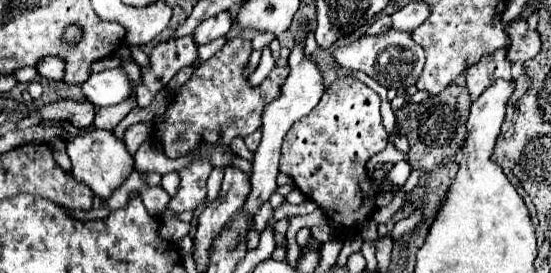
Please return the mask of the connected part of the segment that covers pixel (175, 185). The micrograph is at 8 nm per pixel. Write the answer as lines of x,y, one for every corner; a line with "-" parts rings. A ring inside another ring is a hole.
167,173
163,179
161,179
161,187
169,193
169,197
173,197
179,189
179,173

